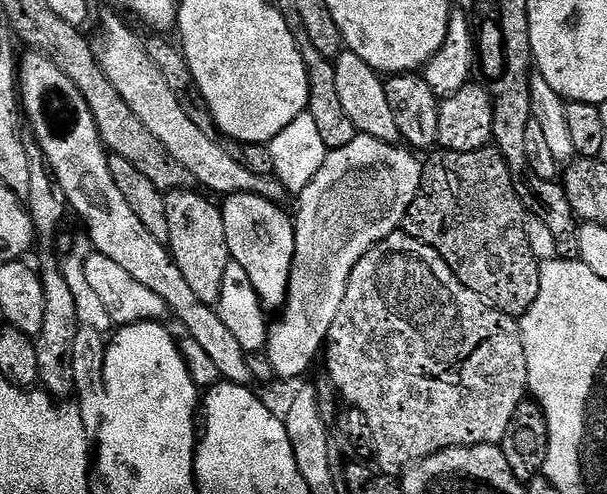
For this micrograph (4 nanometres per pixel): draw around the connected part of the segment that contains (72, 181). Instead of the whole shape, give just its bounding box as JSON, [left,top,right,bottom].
[18,52,254,386]

